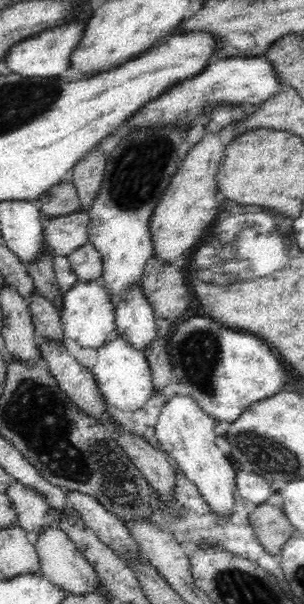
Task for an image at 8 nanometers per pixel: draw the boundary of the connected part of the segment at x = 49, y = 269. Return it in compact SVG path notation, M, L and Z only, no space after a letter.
M47 248L44 258L27 263L29 273L33 277L36 294L47 298L56 309L62 310L62 292L59 289L53 269L53 255Z

